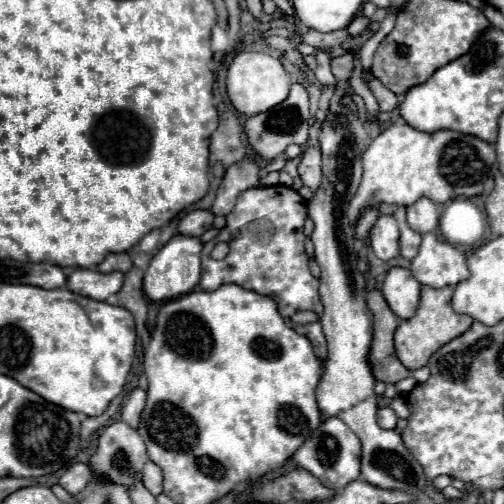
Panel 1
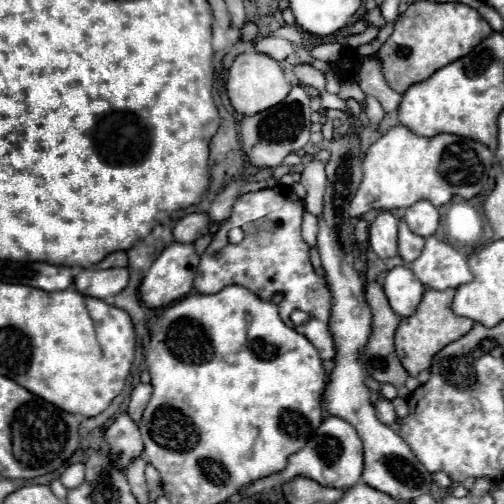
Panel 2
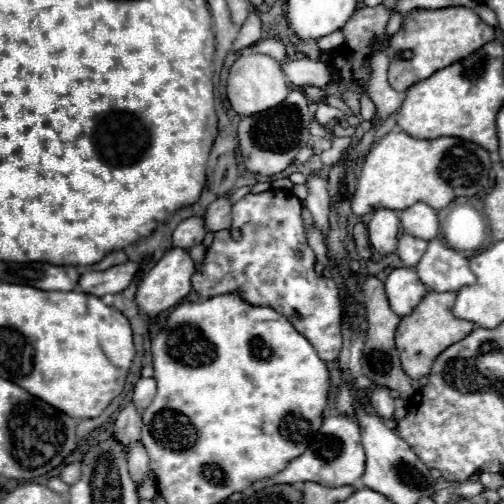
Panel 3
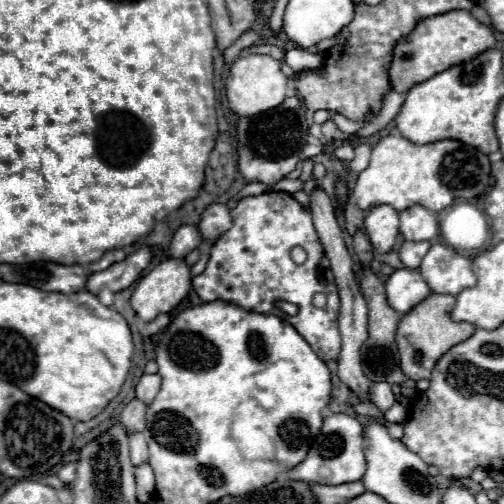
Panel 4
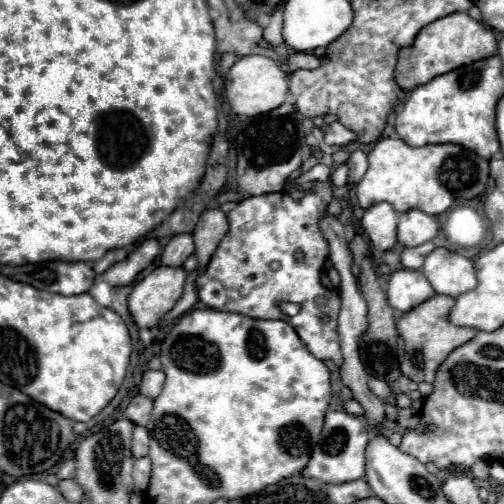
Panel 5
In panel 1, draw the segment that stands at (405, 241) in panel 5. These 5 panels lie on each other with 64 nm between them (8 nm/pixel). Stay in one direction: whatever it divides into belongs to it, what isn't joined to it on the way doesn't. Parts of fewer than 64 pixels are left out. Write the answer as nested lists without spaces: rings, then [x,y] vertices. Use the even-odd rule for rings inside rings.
[[[420,198],[416,204],[410,204],[408,208],[408,224],[412,230],[426,234],[426,232],[434,232],[438,228],[438,206],[428,200],[428,198]]]

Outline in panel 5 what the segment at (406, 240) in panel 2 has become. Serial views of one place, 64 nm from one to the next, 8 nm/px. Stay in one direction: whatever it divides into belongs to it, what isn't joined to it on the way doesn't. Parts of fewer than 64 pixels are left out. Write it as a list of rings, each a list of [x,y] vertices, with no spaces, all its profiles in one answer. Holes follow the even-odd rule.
[[[424,242],[424,244],[414,246],[414,248],[404,248],[402,250],[402,256],[400,256],[404,268],[410,268],[410,270],[422,268],[424,256],[428,256],[428,252],[432,252],[432,248],[436,248],[434,242]]]

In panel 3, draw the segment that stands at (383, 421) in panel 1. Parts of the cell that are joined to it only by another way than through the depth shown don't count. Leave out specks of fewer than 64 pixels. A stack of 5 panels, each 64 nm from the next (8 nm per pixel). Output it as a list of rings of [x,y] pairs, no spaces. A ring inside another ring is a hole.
[[[374,388],[372,396],[370,396],[370,402],[372,402],[372,406],[374,406],[374,410],[376,410],[376,414],[380,418],[384,418],[384,420],[392,418],[392,414],[394,414],[394,400],[390,398],[390,392],[386,388]]]

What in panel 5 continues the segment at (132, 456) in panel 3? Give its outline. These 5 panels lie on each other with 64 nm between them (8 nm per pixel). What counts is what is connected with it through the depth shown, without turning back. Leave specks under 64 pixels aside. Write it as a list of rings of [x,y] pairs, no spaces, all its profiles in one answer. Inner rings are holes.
[[[136,426],[134,428],[134,434],[132,434],[132,456],[134,458],[144,458],[148,454],[148,432],[146,428],[142,426]]]

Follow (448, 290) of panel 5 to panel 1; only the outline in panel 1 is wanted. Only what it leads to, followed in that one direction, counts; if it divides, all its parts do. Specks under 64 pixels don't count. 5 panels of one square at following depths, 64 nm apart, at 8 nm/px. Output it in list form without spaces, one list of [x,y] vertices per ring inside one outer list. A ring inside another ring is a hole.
[[[434,232],[422,236],[422,244],[412,260],[410,272],[420,284],[432,288],[444,288],[448,284],[454,286],[468,278],[464,252],[438,238]]]

